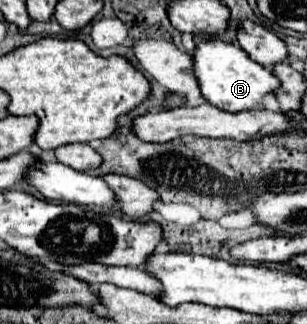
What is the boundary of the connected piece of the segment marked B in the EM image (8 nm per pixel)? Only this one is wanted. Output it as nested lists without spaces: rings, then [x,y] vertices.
[[[207,39],[197,45],[193,51],[195,61],[195,77],[199,81],[203,97],[225,111],[251,111],[263,103],[265,95],[275,93],[281,83],[279,79],[265,69],[263,65],[255,63],[245,55],[245,51],[233,43],[225,43],[221,39]]]

